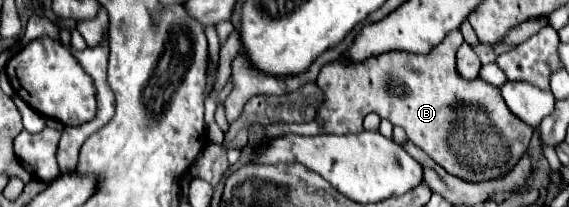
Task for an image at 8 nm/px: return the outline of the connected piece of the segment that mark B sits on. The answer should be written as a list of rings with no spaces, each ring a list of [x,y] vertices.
[[[454,30],[428,54],[392,50],[370,56],[362,62],[334,60],[332,64],[326,64],[316,80],[316,84],[326,94],[326,102],[318,112],[318,120],[326,124],[326,134],[360,134],[364,132],[364,116],[376,112],[380,118],[388,118],[394,126],[402,126],[408,138],[452,176],[458,176],[466,182],[482,182],[508,172],[528,150],[534,130],[510,114],[496,86],[490,86],[480,78],[462,80],[458,76],[454,58],[462,42],[464,38],[460,30]]]

